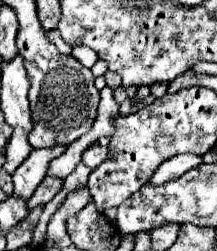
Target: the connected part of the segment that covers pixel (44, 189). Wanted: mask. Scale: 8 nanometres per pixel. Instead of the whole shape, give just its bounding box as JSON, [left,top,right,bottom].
[27,177,63,209]

